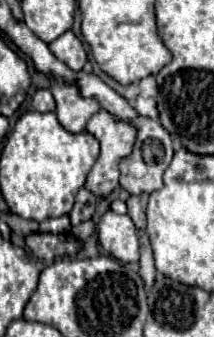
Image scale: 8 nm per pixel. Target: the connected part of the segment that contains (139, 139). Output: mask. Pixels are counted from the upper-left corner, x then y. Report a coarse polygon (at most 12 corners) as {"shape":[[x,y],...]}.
{"shape":[[134,115],[136,143],[120,161],[128,195],[158,191],[174,155],[168,131]]}

